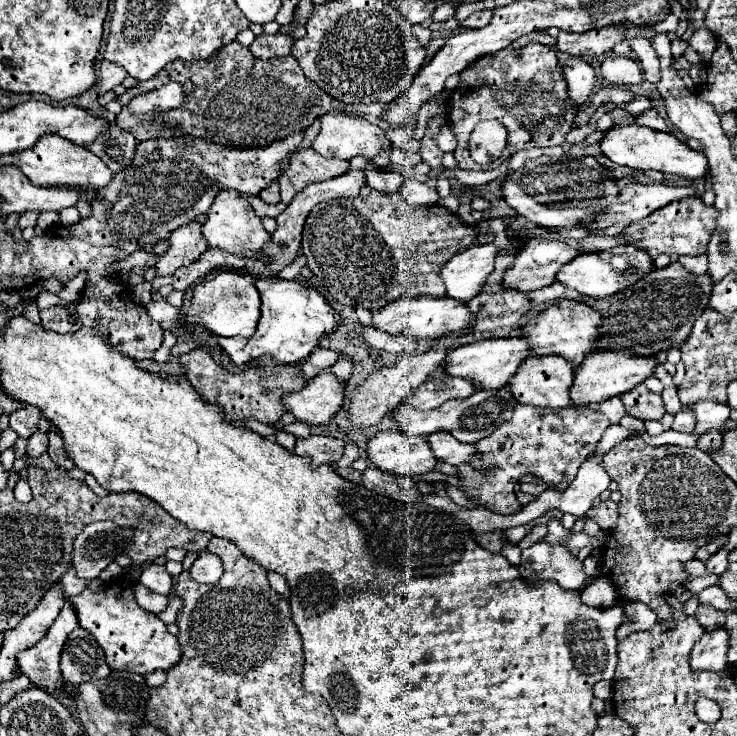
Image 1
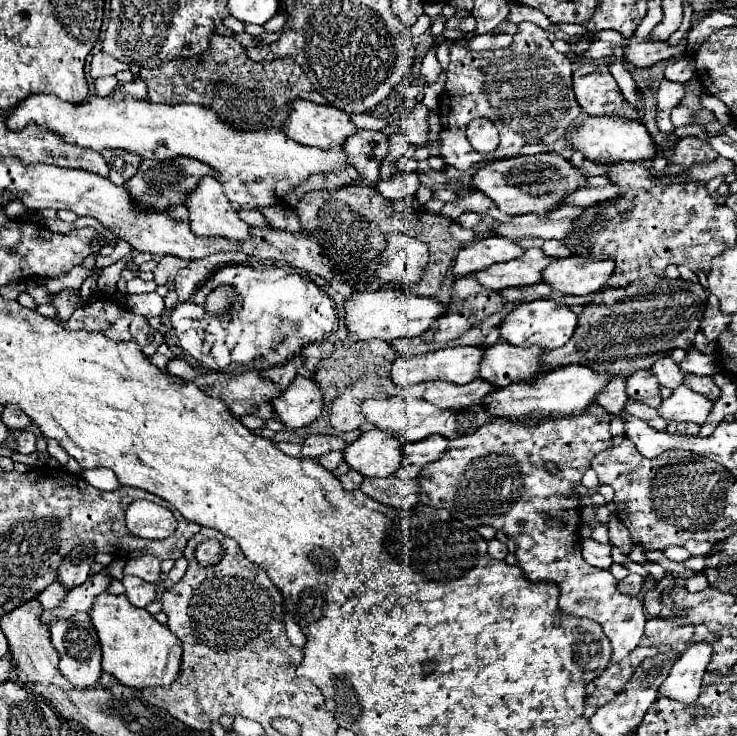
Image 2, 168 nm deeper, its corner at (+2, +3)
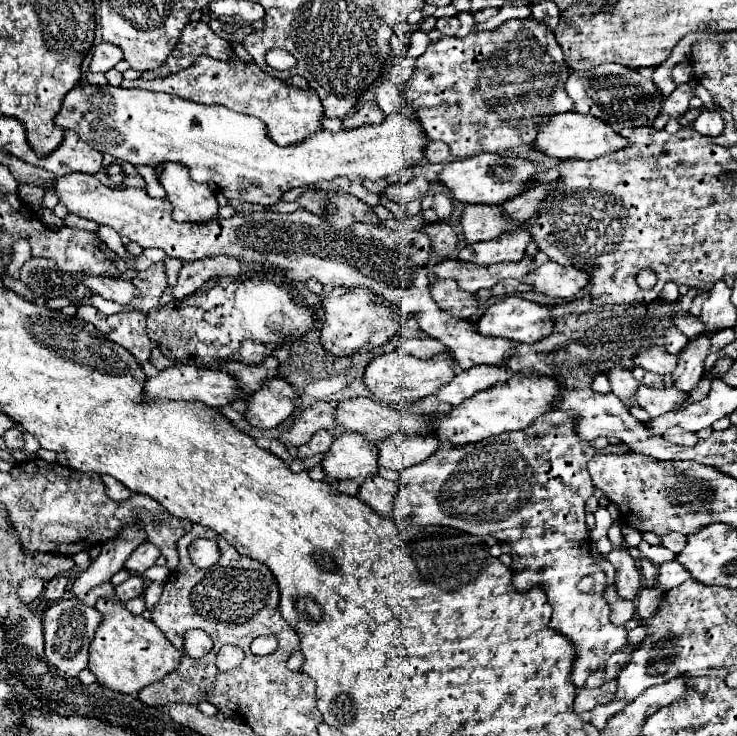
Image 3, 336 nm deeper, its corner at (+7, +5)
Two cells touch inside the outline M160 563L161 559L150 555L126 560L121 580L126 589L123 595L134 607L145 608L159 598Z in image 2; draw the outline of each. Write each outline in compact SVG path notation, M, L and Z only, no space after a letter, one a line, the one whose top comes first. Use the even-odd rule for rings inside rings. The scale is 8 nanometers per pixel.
M150 555L127 559L124 565L124 574L134 575L147 583L161 582L161 559Z
M124 574L123 576L121 582L126 589L123 595L126 595L127 600L134 607L145 608L152 601L157 601L160 596L158 584L147 583L134 575Z

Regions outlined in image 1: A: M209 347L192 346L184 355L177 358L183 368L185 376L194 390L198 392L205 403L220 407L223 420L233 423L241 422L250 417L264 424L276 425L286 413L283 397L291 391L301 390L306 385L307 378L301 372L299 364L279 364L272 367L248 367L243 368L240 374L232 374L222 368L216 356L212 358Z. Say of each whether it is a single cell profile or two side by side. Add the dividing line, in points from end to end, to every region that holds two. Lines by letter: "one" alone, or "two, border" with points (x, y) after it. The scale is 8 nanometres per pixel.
A: one

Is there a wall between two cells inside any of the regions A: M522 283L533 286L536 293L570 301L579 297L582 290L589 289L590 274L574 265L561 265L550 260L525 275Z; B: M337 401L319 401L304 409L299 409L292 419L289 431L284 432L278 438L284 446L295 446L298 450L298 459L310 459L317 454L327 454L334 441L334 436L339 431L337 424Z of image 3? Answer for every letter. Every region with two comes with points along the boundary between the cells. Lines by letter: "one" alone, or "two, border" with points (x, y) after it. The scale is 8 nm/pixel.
A: one
B: two, border (334, 433), (326, 429), (317, 430), (298, 448)

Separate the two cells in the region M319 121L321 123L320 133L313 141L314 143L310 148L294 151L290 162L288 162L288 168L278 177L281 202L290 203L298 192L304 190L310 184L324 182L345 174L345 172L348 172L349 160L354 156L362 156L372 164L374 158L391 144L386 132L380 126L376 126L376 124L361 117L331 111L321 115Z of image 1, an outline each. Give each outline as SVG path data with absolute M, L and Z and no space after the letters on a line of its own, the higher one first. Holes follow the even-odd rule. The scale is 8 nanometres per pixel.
M331 111L321 115L319 121L321 123L320 133L313 141L311 148L324 156L324 158L350 160L354 156L362 156L362 158L372 164L374 158L391 144L386 132L380 126L376 126L376 124L368 122L368 120L361 117L353 117L337 111Z
M311 147L298 149L291 156L288 168L277 180L281 202L286 204L308 185L339 177L348 172L349 168L349 160L324 158Z

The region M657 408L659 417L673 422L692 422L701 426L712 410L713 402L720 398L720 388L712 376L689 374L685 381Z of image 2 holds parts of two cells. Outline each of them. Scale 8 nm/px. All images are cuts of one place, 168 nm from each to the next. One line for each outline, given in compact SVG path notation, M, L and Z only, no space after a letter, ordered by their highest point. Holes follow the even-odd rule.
M689 374L683 381L685 387L694 390L695 393L701 393L703 397L707 397L712 402L716 402L720 398L720 388L716 386L712 376L700 376Z
M683 384L673 391L657 408L659 417L663 417L667 424L692 422L701 426L712 410L713 402Z

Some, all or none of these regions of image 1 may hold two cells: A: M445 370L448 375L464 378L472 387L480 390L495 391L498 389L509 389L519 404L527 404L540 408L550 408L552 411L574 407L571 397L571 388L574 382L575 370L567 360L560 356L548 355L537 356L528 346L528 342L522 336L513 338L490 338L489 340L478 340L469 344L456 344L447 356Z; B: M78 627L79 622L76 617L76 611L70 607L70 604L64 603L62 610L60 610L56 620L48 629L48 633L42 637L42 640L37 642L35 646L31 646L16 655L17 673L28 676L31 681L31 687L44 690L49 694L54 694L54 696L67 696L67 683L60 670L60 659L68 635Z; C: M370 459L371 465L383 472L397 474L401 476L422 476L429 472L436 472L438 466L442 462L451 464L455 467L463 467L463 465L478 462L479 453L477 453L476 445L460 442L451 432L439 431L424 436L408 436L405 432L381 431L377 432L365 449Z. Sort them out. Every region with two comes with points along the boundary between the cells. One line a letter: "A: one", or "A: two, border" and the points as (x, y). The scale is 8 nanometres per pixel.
A: two, border (533, 353), (515, 372), (508, 387)
B: one
C: two, border (426, 437), (425, 439), (431, 447), (433, 454), (441, 462)

